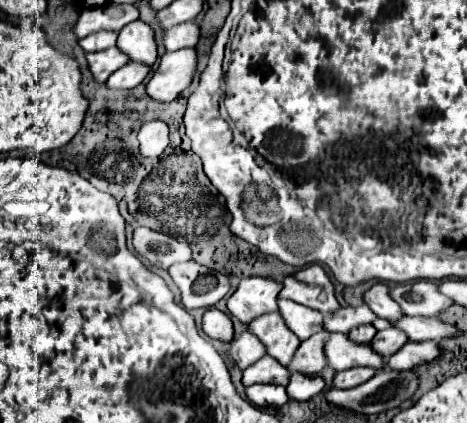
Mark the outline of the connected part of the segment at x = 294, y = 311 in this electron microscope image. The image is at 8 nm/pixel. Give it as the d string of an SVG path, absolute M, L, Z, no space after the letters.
M280 300L280 314L286 320L288 328L300 338L306 340L312 334L320 332L324 328L324 316L318 310L304 308L302 304L296 304L292 300Z

